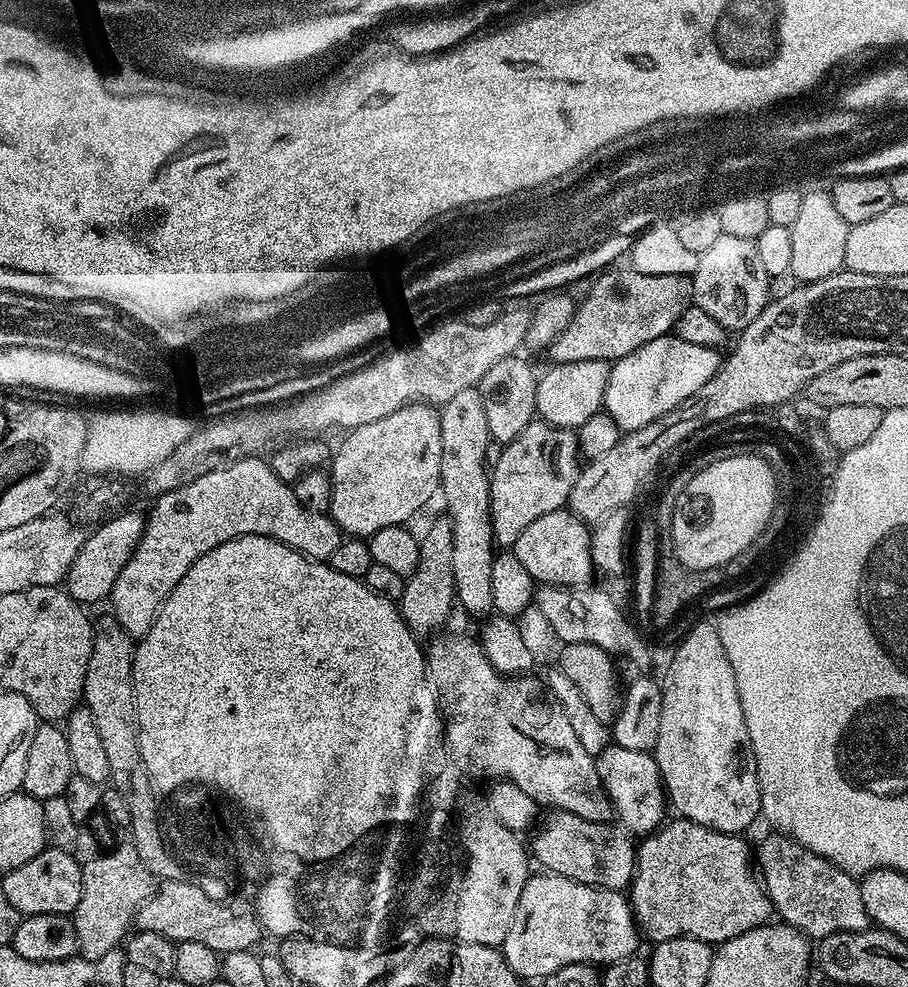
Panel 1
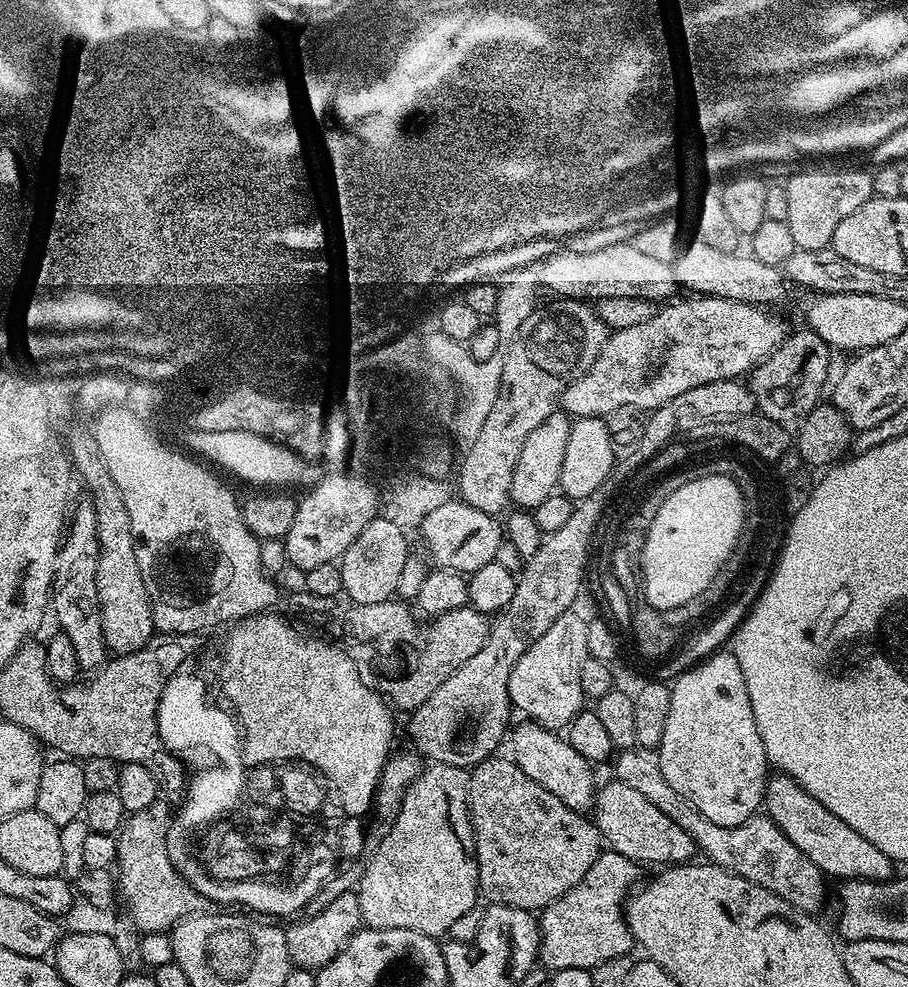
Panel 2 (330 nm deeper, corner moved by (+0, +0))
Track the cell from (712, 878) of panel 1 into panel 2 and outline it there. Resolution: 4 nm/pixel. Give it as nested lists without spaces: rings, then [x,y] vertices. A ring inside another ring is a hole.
[[[611,850],[601,851],[600,857],[586,870],[586,878],[578,882],[565,896],[539,913],[539,963],[545,969],[587,968],[606,962],[606,958],[627,956],[634,948],[632,931],[624,918],[626,901],[637,887],[641,865]]]

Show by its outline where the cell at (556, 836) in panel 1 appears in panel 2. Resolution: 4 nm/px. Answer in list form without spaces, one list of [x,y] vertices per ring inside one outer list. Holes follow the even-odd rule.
[[[491,755],[477,763],[468,777],[468,811],[472,814],[480,896],[493,904],[543,910],[586,878],[586,870],[600,857],[602,837],[599,828],[583,811],[566,806],[533,778],[528,778],[514,759],[503,760],[501,756]]]

